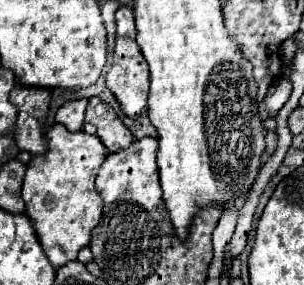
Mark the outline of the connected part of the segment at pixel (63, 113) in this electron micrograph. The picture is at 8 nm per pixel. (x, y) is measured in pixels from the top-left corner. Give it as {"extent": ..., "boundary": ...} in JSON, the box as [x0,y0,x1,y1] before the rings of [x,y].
{"extent":[56,100,88,132],"boundary":[[[72,100],[72,102],[66,102],[66,104],[56,112],[56,122],[62,124],[62,126],[66,126],[70,132],[82,130],[86,104],[88,104],[88,100]]]}

